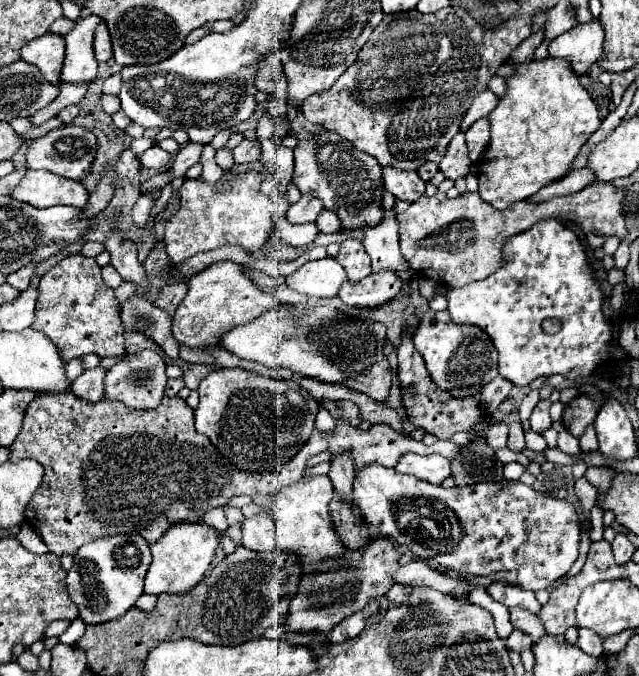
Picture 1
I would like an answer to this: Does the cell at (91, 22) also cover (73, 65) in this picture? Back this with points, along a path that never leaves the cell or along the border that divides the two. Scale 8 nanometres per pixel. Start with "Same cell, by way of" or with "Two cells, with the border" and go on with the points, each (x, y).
Same cell, by way of (76, 44)

